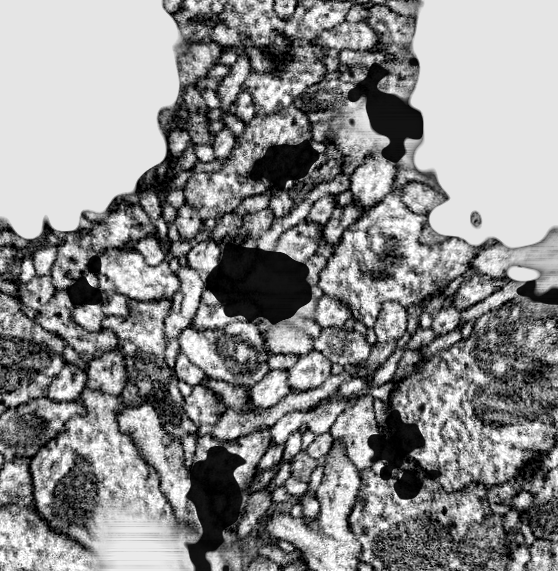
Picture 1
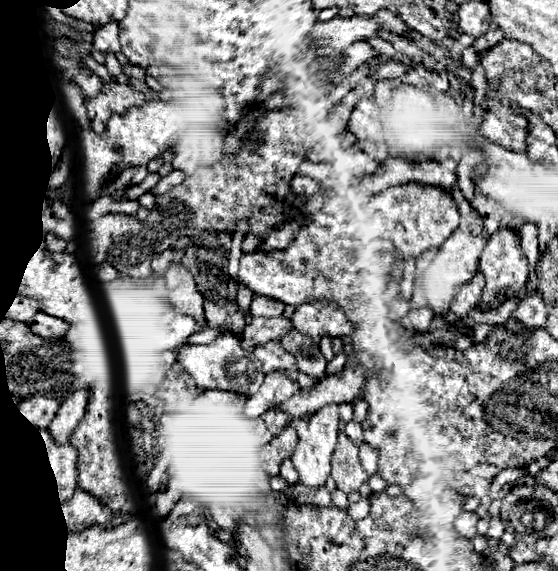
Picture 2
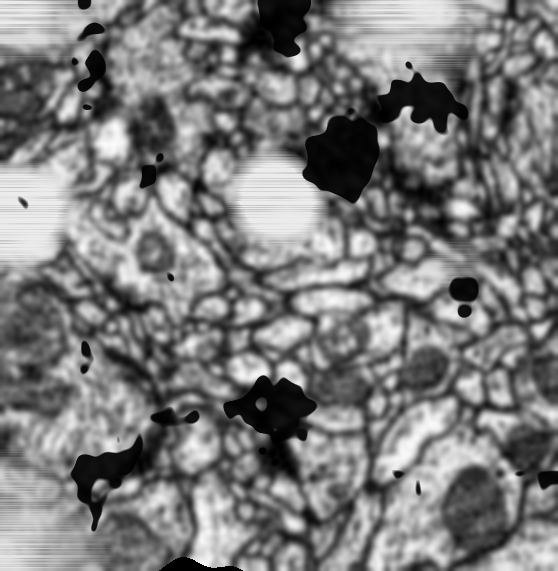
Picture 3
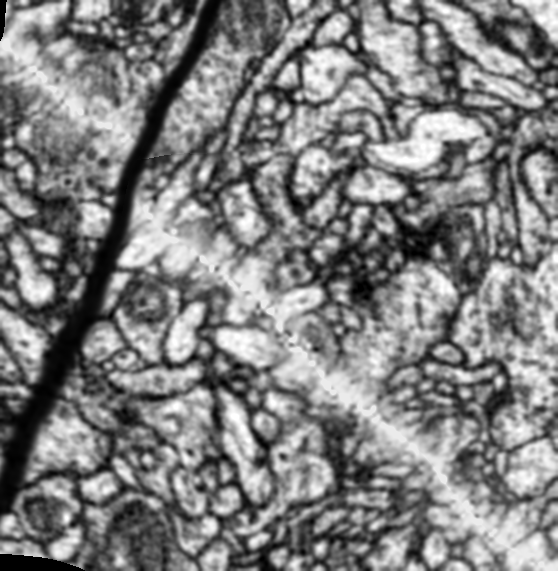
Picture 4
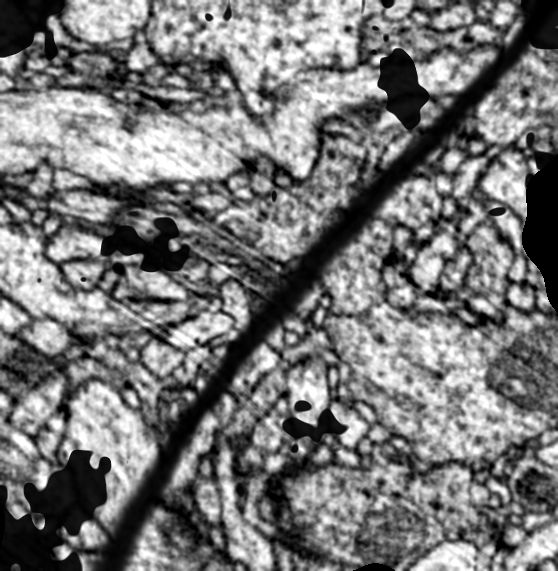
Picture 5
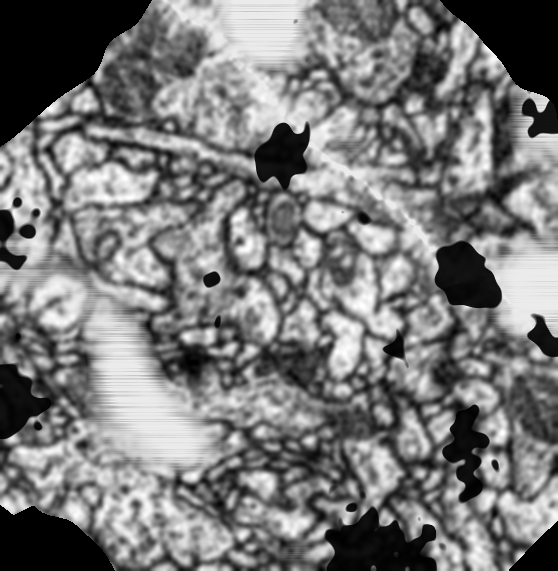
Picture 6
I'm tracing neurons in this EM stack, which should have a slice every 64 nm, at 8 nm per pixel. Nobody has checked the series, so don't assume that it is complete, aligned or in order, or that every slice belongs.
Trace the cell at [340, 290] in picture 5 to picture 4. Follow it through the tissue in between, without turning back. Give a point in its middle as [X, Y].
[270, 182]

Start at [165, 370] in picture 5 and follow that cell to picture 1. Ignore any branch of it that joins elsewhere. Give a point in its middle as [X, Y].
[185, 305]

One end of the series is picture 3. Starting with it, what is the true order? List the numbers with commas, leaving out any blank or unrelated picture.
3, 1, 4, 6, 2, 5

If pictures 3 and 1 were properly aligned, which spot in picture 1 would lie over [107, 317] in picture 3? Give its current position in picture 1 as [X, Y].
[437, 324]

